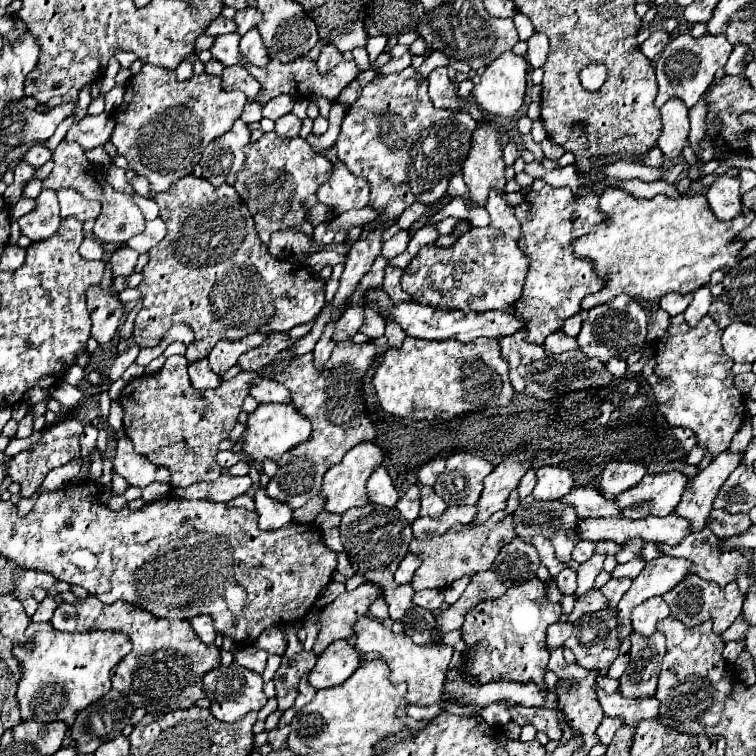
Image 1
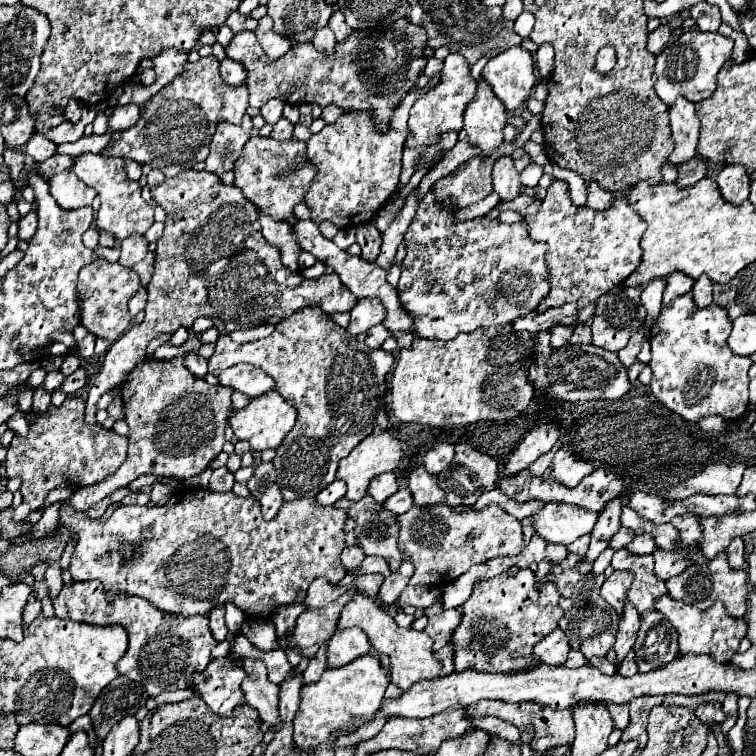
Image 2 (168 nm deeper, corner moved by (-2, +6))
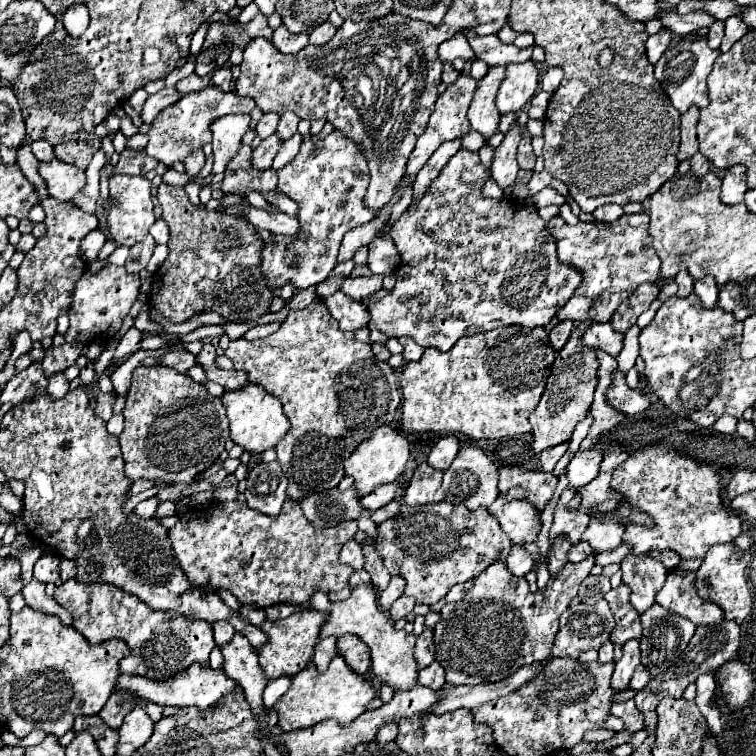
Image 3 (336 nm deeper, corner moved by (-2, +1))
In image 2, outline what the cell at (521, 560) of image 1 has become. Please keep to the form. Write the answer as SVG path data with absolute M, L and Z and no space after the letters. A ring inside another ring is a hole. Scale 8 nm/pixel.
M448 609L448 611L442 611L434 617L428 619L428 625L426 625L426 633L432 637L434 645L432 645L432 651L438 651L442 649L448 639L452 637L452 631L454 627L460 623L460 611L458 609Z

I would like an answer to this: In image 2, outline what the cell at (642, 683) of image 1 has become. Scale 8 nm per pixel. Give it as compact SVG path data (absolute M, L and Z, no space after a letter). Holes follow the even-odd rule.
M660 611L642 613L642 625L634 643L638 655L638 671L662 669L678 657L678 633Z

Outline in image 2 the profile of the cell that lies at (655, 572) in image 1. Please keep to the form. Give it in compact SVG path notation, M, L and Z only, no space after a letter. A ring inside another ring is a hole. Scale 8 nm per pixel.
M626 601L624 617L620 619L620 627L616 633L616 645L614 645L614 651L616 651L616 663L614 665L616 667L624 661L624 657L632 649L636 635L638 635L638 629L640 629L640 619L634 617L634 605L630 601Z

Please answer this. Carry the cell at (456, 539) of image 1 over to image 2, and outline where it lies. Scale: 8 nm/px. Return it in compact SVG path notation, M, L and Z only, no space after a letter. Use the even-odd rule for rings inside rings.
M446 503L436 507L412 505L412 509L408 509L404 515L398 515L398 523L398 549L402 557L414 565L410 585L444 587L456 581L476 563L484 563L494 557L514 557L522 551L520 521L498 505L488 505L484 509L466 507L458 513Z

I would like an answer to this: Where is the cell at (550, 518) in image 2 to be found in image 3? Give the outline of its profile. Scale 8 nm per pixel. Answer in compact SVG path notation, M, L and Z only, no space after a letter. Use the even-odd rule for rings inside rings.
M502 496L488 506L490 514L500 522L504 534L512 540L512 544L526 546L536 542L540 530L542 530L542 520L538 510L524 500L506 500Z

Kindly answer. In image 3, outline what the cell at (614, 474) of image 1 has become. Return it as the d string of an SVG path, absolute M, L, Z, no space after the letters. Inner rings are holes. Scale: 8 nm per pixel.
M590 554L586 560L577 564L568 562L564 570L556 578L550 578L546 588L538 592L530 592L528 582L510 574L504 562L494 562L492 566L488 566L488 570L484 570L484 574L480 574L474 580L472 590L468 590L462 600L446 604L442 608L440 612L442 620L434 626L436 660L446 670L446 682L454 686L498 682L500 678L506 678L508 674L512 674L512 670L516 670L522 664L532 664L550 658L550 650L558 632L558 618L568 608L570 600L578 594L580 582L590 574L594 566L594 556L596 554Z

